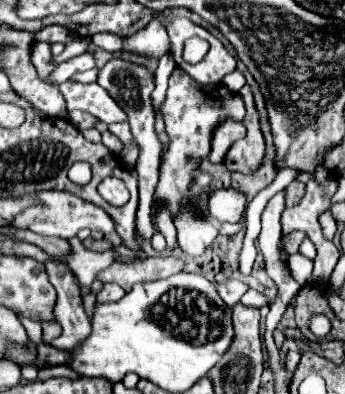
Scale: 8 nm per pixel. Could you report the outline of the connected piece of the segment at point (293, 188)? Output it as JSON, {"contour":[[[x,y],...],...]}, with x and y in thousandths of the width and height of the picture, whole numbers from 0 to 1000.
{"contour":[[[846,459],[823,490],[829,490],[829,520],[846,520],[846,515],[864,515],[864,505],[881,495],[881,464],[864,464],[864,459]]]}

